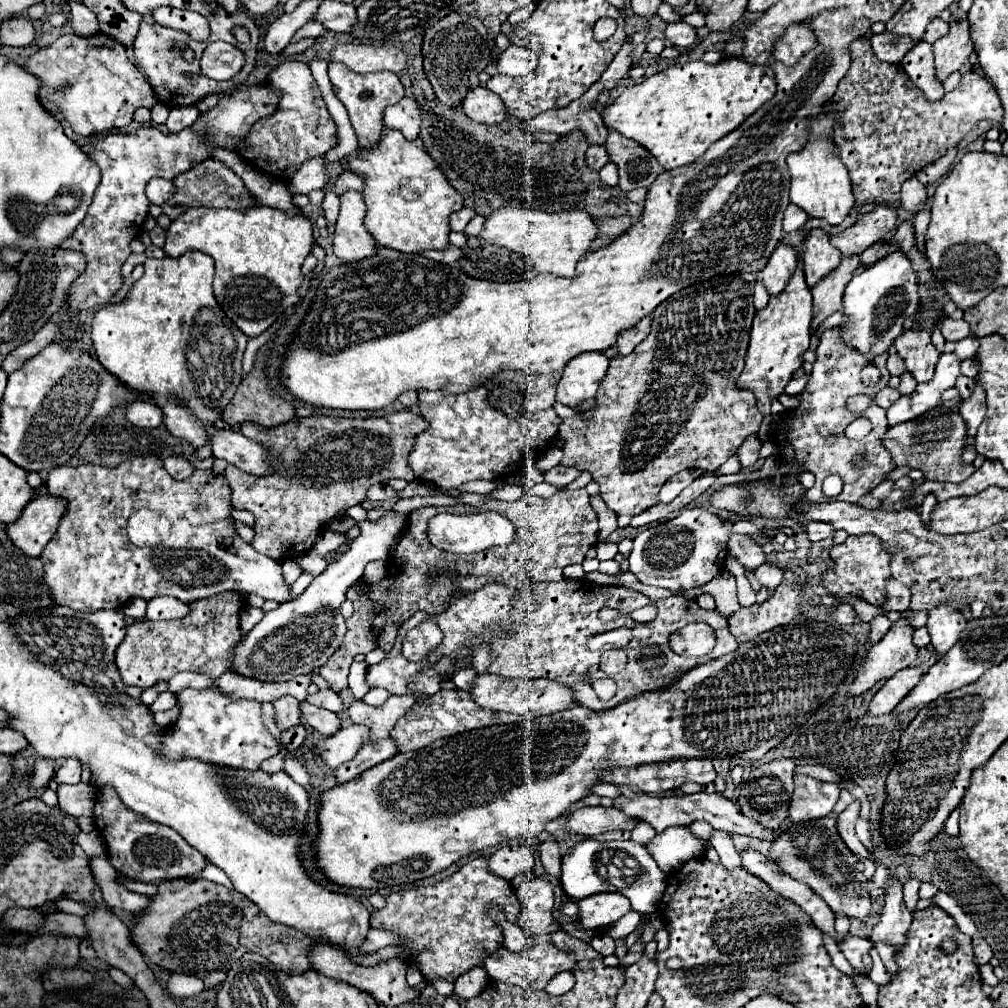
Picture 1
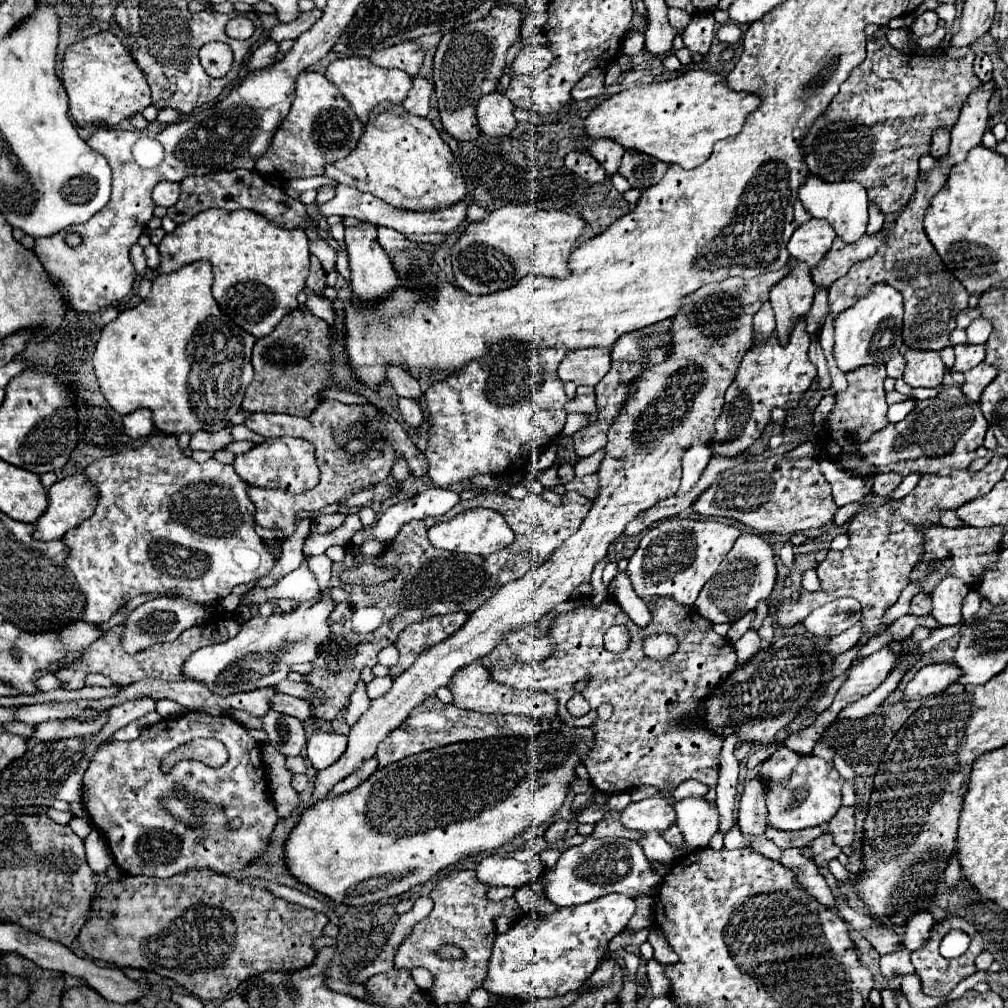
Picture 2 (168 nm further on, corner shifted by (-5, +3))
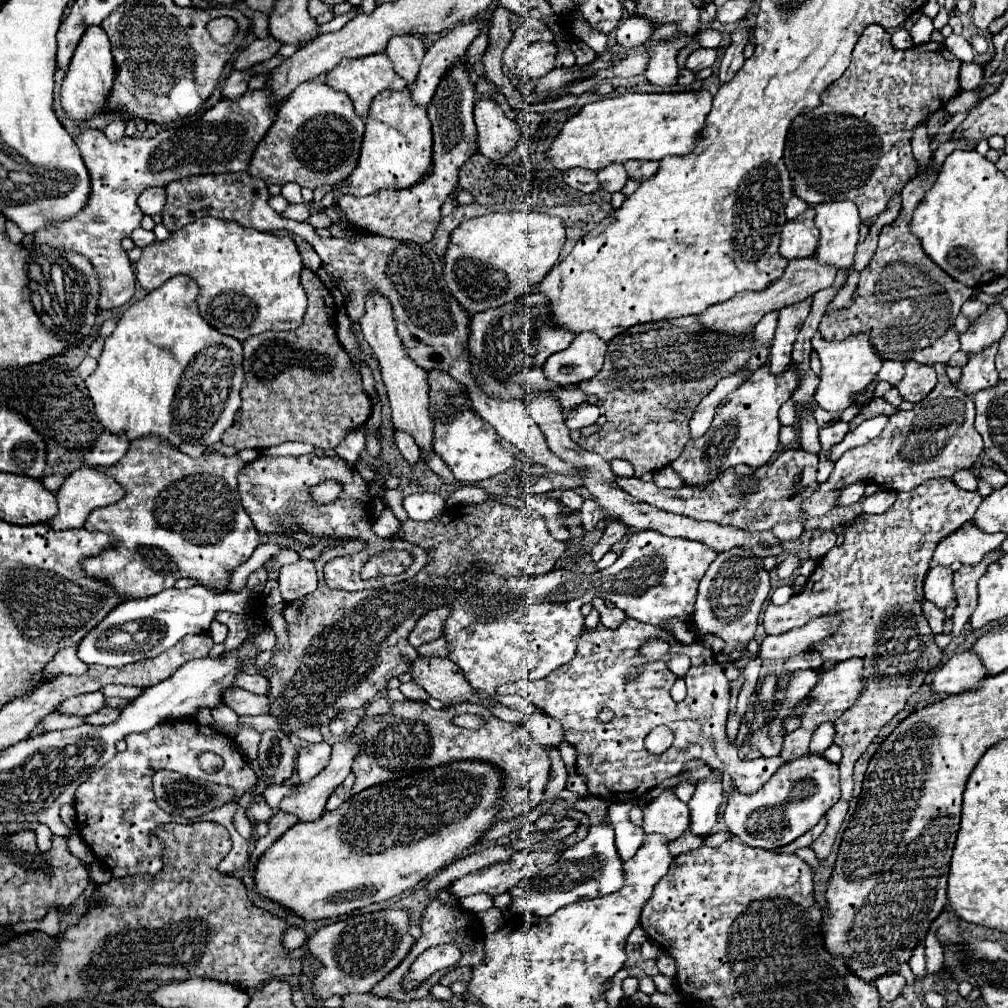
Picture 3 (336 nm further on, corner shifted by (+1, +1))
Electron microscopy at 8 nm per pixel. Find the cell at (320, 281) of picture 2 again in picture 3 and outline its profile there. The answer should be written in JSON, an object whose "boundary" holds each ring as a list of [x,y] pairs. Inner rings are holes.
{"boundary":[[[306,268],[301,272],[301,283],[307,293],[308,305],[304,324],[298,328],[298,332],[264,332],[242,342],[244,386],[240,390],[240,422],[234,422],[234,426],[230,426],[222,434],[222,442],[226,446],[234,446],[236,450],[264,450],[292,440],[308,442],[316,448],[336,448],[346,432],[360,428],[372,412],[372,402],[370,396],[364,392],[362,378],[336,338],[336,302],[330,290],[314,272]]]}

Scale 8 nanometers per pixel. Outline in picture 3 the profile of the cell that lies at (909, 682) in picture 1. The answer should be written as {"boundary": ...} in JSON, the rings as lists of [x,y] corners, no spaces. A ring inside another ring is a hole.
{"boundary":[[[962,652],[952,656],[936,672],[932,690],[944,694],[962,694],[968,690],[976,690],[982,678],[986,678],[982,660],[978,660],[978,656],[974,656],[972,652]]]}

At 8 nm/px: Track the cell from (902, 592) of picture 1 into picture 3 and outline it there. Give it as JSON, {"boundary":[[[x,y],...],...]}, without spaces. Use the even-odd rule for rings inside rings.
{"boundary":[[[926,600],[926,602],[924,602],[924,616],[926,616],[932,632],[934,632],[934,634],[942,634],[942,630],[944,630],[944,618],[946,618],[946,616],[944,616],[944,610]]]}

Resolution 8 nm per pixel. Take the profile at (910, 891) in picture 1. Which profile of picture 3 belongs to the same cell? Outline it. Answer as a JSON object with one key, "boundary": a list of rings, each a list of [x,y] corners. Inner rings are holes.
{"boundary":[[[920,944],[920,946],[914,950],[914,954],[912,954],[912,958],[910,958],[908,966],[910,966],[910,970],[912,970],[912,974],[914,974],[914,978],[916,978],[916,980],[922,980],[922,978],[926,976],[926,964],[924,964],[924,944]]]}

